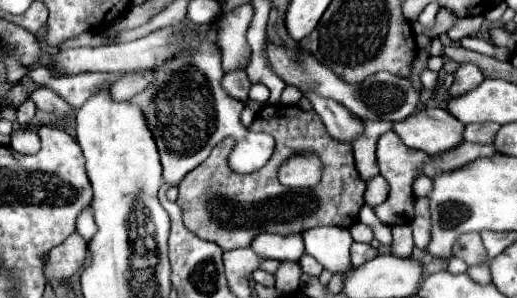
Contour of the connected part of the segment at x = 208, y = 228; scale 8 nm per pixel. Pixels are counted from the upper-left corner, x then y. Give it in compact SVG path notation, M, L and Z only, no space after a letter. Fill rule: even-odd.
M267 104L257 112L255 122L249 126L253 132L267 132L275 138L275 152L271 160L263 166L263 170L239 176L229 170L227 156L233 150L235 142L229 138L211 152L211 156L179 184L179 198L177 204L183 210L183 224L187 230L201 230L195 232L195 236L215 242L221 250L235 250L235 248L247 248L255 234L259 232L273 232L273 234L299 234L315 226L341 226L349 228L355 224L357 214L361 210L363 192L365 192L365 180L361 180L357 168L353 150L349 144L339 144L331 136L327 136L327 130L323 128L323 122L319 120L315 110L301 110L297 106L285 106L285 104ZM299 150L317 150L315 154L321 156L325 168L323 168L323 180L319 186L309 190L293 190L287 186L281 186L277 180L277 168L279 164L299 152Z

